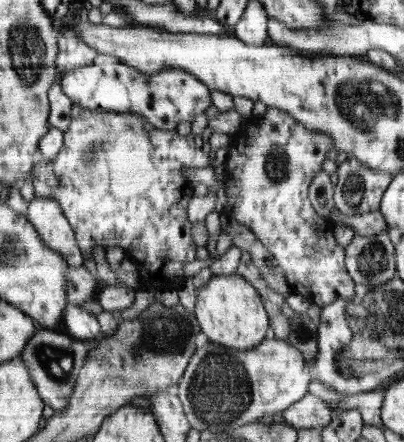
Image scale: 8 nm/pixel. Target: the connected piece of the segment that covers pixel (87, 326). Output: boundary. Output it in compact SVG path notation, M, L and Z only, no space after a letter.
M73 304L65 309L63 331L76 340L96 340L102 336L97 317Z

